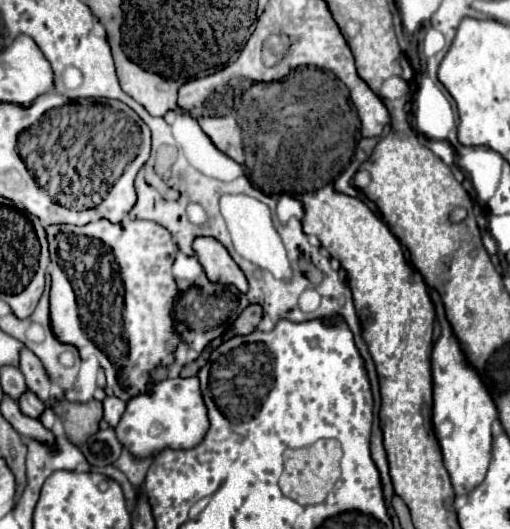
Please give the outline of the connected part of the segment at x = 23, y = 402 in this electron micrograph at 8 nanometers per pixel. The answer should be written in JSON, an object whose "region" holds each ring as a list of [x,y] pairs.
{"region":[[[25,390],[25,392],[19,396],[17,404],[19,404],[21,412],[23,412],[25,416],[29,416],[29,418],[39,418],[39,414],[41,414],[43,408],[45,408],[45,404],[43,404],[31,390]]]}

